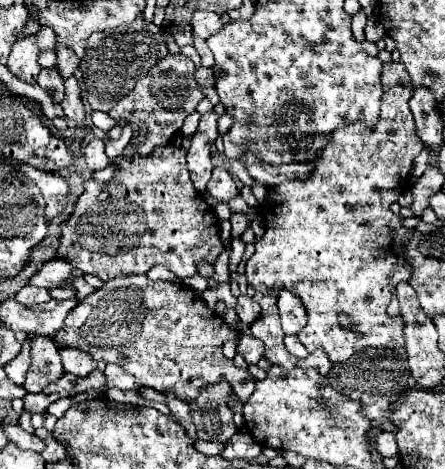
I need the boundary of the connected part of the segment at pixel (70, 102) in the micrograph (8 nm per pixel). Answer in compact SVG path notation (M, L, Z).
M73 75L65 81L65 99L61 101L61 107L63 107L63 113L65 113L65 117L69 121L81 123L85 119L85 107L83 107L83 101L81 101L81 89L79 89L79 83L77 83L77 79Z

